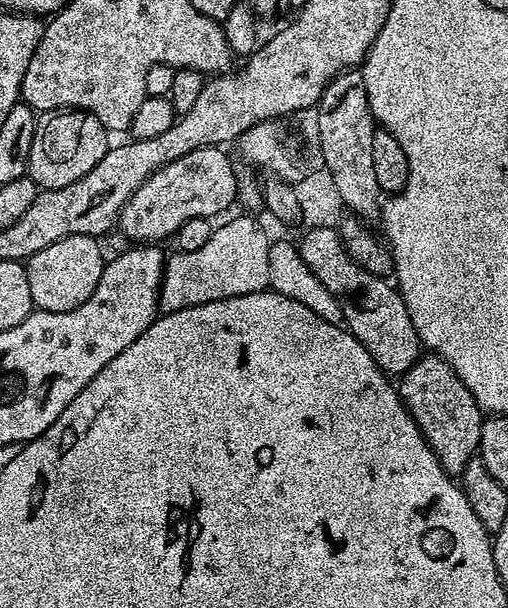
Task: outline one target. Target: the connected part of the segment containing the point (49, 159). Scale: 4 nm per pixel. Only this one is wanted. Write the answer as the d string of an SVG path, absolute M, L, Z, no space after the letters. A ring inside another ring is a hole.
M62 109L59 111L42 111L37 115L35 137L31 140L31 153L29 154L28 178L37 182L38 188L50 191L63 189L71 185L71 181L79 181L103 157L111 146L110 132L89 111L76 109Z

